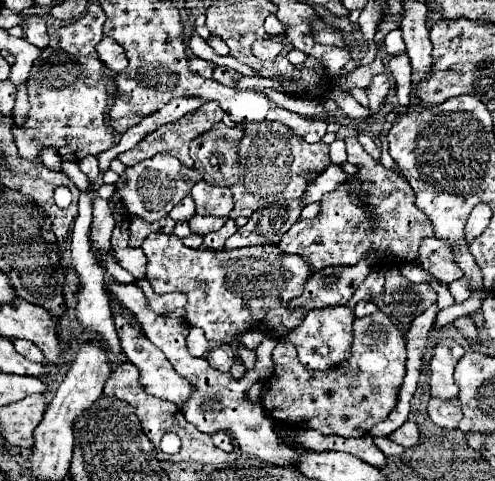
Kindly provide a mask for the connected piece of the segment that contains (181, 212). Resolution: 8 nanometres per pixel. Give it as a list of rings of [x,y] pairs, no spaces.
[[[188,196],[188,198],[184,198],[178,206],[172,208],[170,218],[172,218],[174,222],[180,222],[180,220],[190,220],[194,214],[196,214],[196,212],[194,212],[194,200]]]

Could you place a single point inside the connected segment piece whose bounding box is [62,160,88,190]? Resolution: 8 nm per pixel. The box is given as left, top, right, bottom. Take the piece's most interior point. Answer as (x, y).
(70, 169)

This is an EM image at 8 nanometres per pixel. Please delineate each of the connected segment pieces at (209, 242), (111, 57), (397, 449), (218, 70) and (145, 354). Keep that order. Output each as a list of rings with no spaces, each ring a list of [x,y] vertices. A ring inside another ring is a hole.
[[[228,218],[220,230],[210,232],[210,234],[204,236],[204,244],[206,244],[210,250],[222,250],[224,242],[226,242],[226,240],[236,232],[236,230],[238,230],[238,226],[234,224],[234,220]]]
[[[102,38],[102,42],[98,44],[98,58],[102,58],[102,62],[116,74],[128,68],[128,58],[124,48],[118,46],[112,38]]]
[[[374,438],[374,444],[376,444],[386,456],[402,456],[402,454],[404,454],[404,446],[394,444],[394,442],[388,440],[388,438]]]
[[[216,66],[214,68],[214,80],[220,82],[220,84],[226,84],[226,86],[236,86],[236,82],[240,80],[240,76],[242,76],[240,72],[224,68],[224,66]]]
[[[114,304],[114,322],[116,322],[116,330],[118,330],[118,336],[120,336],[120,342],[122,342],[122,350],[126,354],[126,358],[140,370],[140,378],[142,378],[142,386],[146,386],[146,392],[150,392],[152,396],[160,398],[160,400],[170,400],[174,402],[178,408],[182,408],[188,398],[194,394],[194,386],[184,378],[180,376],[168,362],[168,358],[162,354],[162,350],[158,350],[148,338],[140,336],[138,334],[138,328],[130,322],[126,322],[122,318],[122,314],[118,314],[118,306],[120,304]]]

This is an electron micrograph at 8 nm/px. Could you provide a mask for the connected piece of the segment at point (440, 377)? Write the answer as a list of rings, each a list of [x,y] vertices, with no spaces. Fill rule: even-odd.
[[[452,338],[438,342],[434,356],[430,360],[430,392],[432,398],[454,400],[458,396],[458,386],[454,384],[454,368],[466,350]]]

